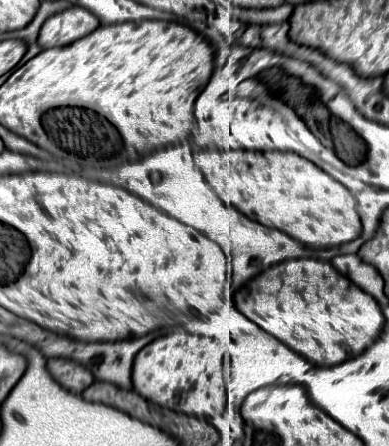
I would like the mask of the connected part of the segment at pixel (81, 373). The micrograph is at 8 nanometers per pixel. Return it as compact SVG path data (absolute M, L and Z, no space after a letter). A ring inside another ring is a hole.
M47 359L47 369L53 379L61 383L61 387L75 395L81 395L83 389L87 389L95 381L89 369L69 359Z

